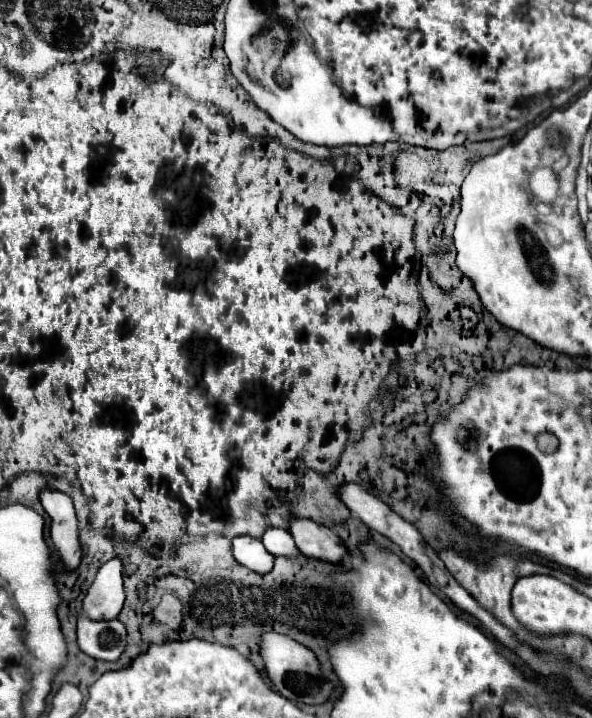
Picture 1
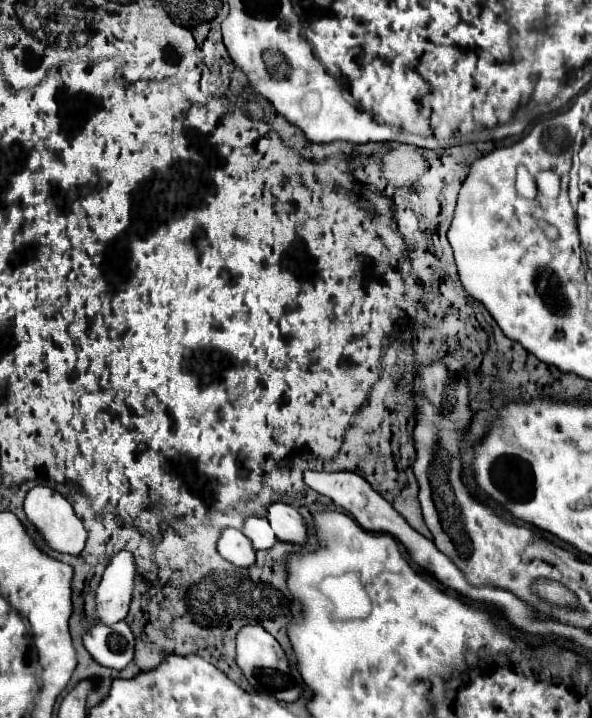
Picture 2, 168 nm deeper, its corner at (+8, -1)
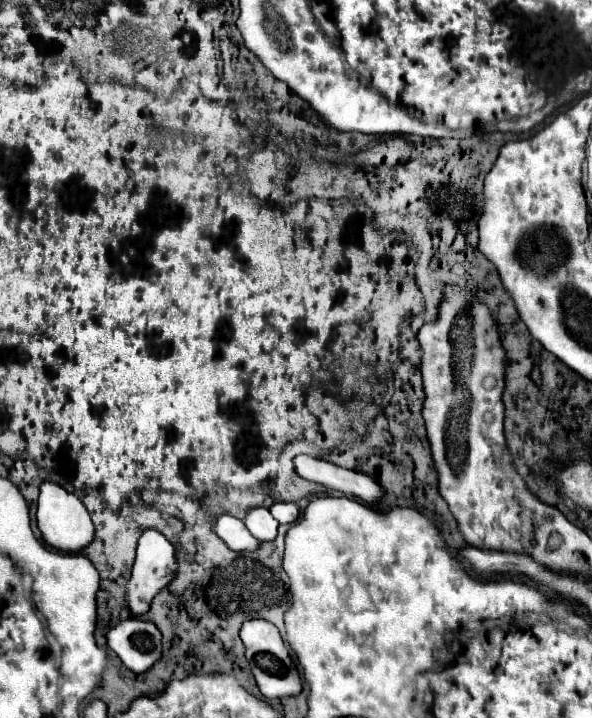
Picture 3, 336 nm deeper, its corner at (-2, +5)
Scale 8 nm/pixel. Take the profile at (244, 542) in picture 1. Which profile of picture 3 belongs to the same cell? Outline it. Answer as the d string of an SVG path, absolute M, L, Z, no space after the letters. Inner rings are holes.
M222 514L216 520L216 534L236 552L254 552L260 546L260 540L256 540L242 520Z

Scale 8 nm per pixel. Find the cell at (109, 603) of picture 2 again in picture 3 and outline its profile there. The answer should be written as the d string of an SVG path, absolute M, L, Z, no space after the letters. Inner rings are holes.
M146 530L140 540L138 540L138 548L136 548L136 560L132 566L132 574L126 582L126 608L134 614L140 616L144 612L148 612L152 598L170 584L172 576L176 570L176 560L174 560L174 546L156 530Z

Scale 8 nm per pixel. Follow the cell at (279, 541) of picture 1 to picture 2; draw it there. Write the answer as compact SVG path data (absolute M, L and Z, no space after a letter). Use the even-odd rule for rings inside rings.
M256 516L246 518L242 532L252 542L252 546L256 550L272 548L274 542L276 542L276 536L272 534L272 528L270 528L270 524L268 524L266 518L256 518Z

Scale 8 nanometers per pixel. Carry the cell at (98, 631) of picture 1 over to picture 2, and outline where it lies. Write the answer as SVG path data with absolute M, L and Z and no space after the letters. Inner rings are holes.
M116 622L112 626L96 624L84 636L84 646L106 668L124 670L134 658L134 634L126 622Z

